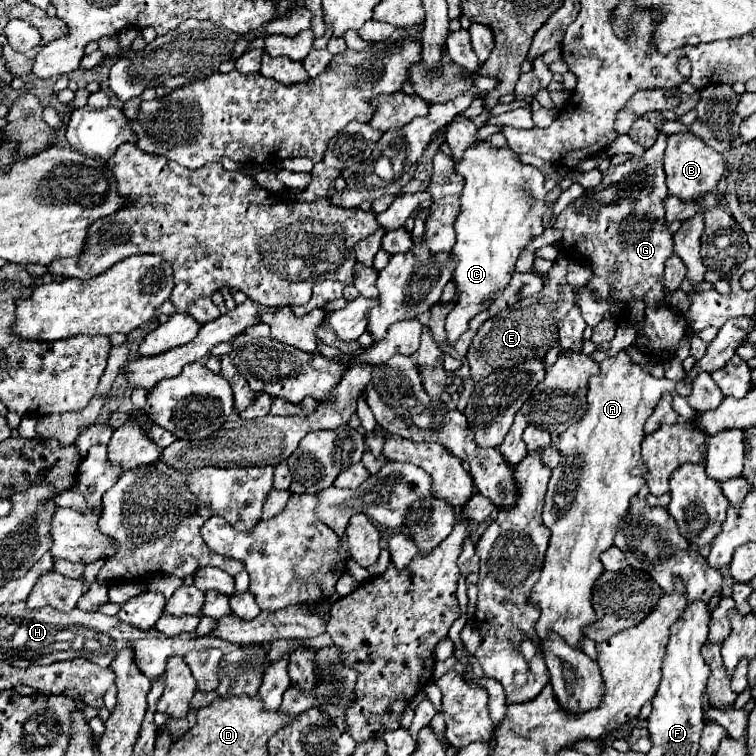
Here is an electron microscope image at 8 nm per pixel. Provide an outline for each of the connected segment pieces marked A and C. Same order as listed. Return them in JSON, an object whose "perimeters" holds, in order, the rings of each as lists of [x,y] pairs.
{"perimeters":[[[[620,351],[618,355],[604,359],[600,363],[600,375],[590,377],[588,381],[588,409],[584,417],[570,425],[558,439],[556,447],[562,453],[560,465],[552,471],[548,493],[546,493],[546,505],[542,509],[544,525],[550,527],[550,545],[546,549],[542,575],[536,581],[528,603],[540,609],[540,619],[536,621],[536,633],[538,643],[532,639],[524,639],[522,643],[522,655],[526,661],[532,661],[532,657],[542,651],[542,643],[548,639],[550,633],[558,633],[566,639],[566,643],[574,649],[580,649],[580,641],[584,639],[584,627],[594,623],[596,613],[592,607],[592,589],[598,577],[604,573],[600,555],[602,551],[610,549],[614,543],[616,533],[620,531],[622,521],[628,517],[628,503],[630,497],[634,497],[640,487],[646,483],[646,467],[640,457],[640,443],[644,439],[644,423],[654,413],[656,403],[660,401],[662,393],[670,391],[673,396],[673,408],[678,413],[678,422],[685,423],[696,417],[697,411],[688,404],[687,398],[676,392],[676,381],[670,379],[656,379],[640,369],[640,365],[632,363],[630,357]]],[[[480,141],[478,145],[466,149],[464,157],[456,163],[458,175],[464,177],[464,189],[460,195],[460,213],[456,217],[454,229],[456,229],[456,245],[450,251],[450,259],[456,259],[452,281],[456,285],[458,299],[452,307],[452,311],[446,317],[446,339],[448,345],[454,347],[454,343],[460,339],[460,335],[468,329],[468,321],[484,311],[486,305],[490,305],[492,295],[500,295],[506,285],[510,283],[510,273],[514,271],[514,263],[524,247],[530,245],[530,241],[544,231],[544,215],[548,211],[546,207],[546,189],[544,189],[544,175],[534,165],[524,165],[518,161],[518,157],[510,149],[496,149],[488,141]]]]}

